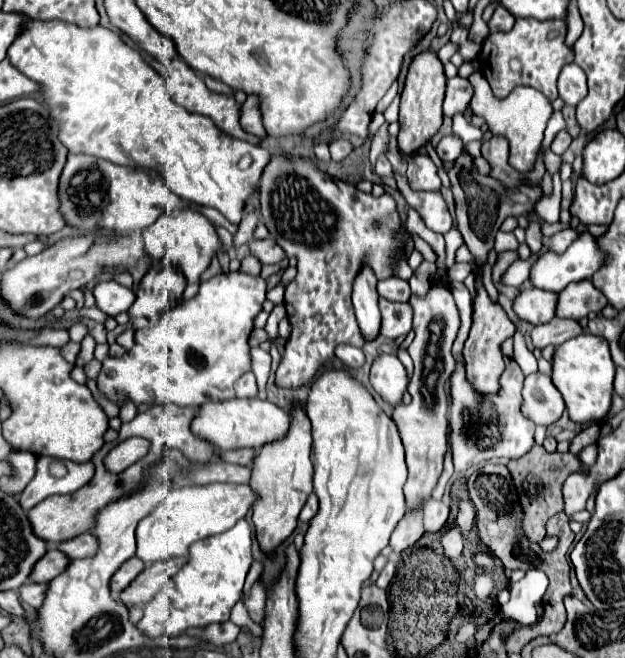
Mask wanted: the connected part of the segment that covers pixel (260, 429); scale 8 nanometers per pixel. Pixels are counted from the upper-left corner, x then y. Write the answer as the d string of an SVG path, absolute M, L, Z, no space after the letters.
M259 398L247 400L227 400L227 402L207 402L199 408L197 418L191 424L191 430L215 444L221 450L239 450L239 448L261 448L265 444L277 442L287 436L291 426L291 416L285 408Z

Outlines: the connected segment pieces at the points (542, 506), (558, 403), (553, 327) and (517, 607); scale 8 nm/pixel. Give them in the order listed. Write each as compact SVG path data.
M533 446L523 458L511 460L507 464L507 468L511 472L519 504L523 508L523 518L521 518L523 534L529 542L539 543L546 536L547 520L551 516L555 516L557 512L565 510L563 494L561 494L565 478L571 476L573 472L585 472L587 468L583 466L583 462L579 460L577 454L571 454L571 452L567 452L567 454L561 454L561 452L549 454L541 446Z
M537 372L525 378L521 410L527 420L545 428L561 418L565 406L559 390L555 390L551 382L551 376L543 376Z
M553 318L547 324L535 326L531 332L533 338L533 346L535 348L545 348L545 346L559 346L569 338L575 338L583 334L583 328L577 320L569 320L569 318Z
M529 570L523 580L511 584L509 602L501 608L501 620L511 620L519 626L535 624L537 604L547 590L547 576L539 570Z

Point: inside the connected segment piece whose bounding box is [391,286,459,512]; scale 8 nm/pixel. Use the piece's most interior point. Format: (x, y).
(423, 427)

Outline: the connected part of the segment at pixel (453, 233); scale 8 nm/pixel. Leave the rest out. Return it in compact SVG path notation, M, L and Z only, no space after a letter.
M453 226L449 232L444 234L444 239L446 241L446 266L447 269L450 269L453 264L455 264L455 253L456 250L464 244L462 235L458 229Z

